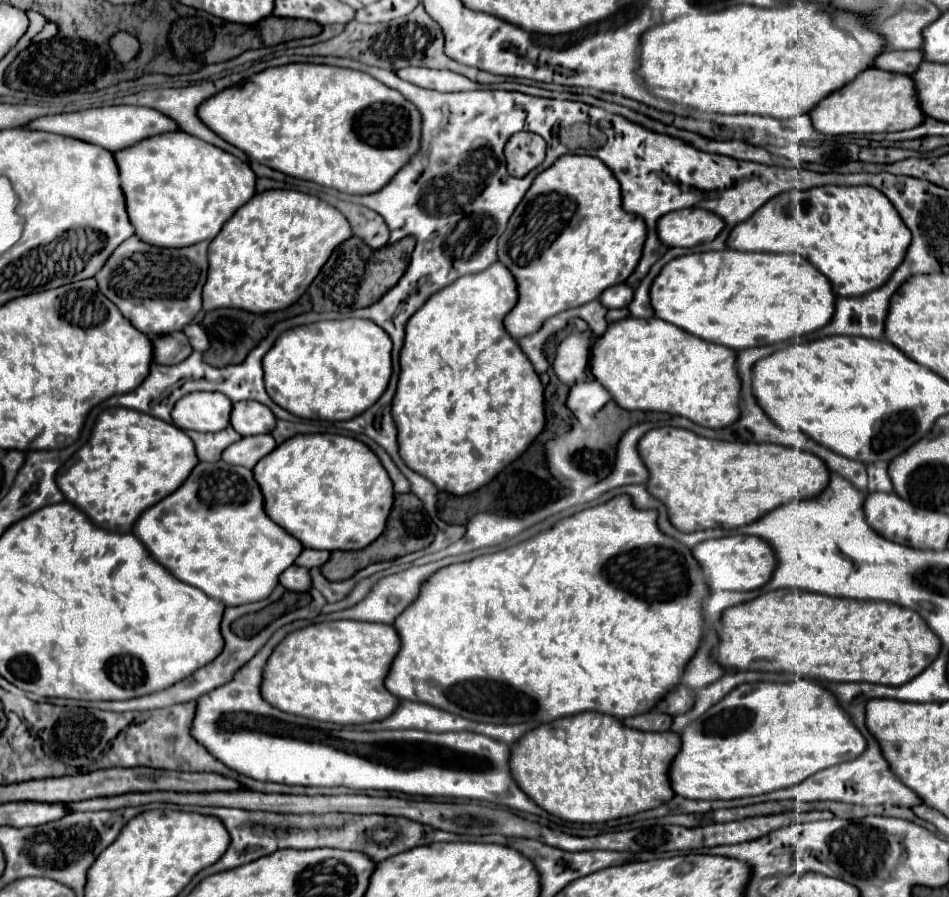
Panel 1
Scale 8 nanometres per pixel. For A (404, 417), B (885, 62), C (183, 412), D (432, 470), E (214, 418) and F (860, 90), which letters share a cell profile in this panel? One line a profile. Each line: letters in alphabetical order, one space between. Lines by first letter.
A D
B
C E
F

